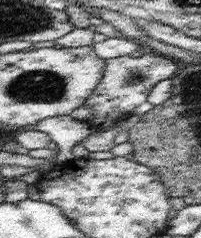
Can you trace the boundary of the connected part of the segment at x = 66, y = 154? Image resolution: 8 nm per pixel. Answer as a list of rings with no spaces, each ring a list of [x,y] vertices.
[[[73,115],[44,118],[35,124],[35,130],[47,133],[50,140],[56,142],[59,148],[56,164],[73,160],[73,146],[85,140],[95,130],[86,119],[77,120]]]

